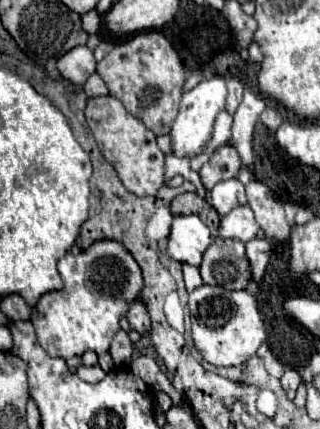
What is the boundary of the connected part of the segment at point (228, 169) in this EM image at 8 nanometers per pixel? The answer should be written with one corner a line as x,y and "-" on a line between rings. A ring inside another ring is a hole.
232,144
220,146
210,156
210,160
198,172
200,178
202,178
202,184
206,188
206,200
210,200
210,192
218,182
238,176
240,164
242,164
242,160
240,160
240,156
238,156
238,152
236,152
236,148

